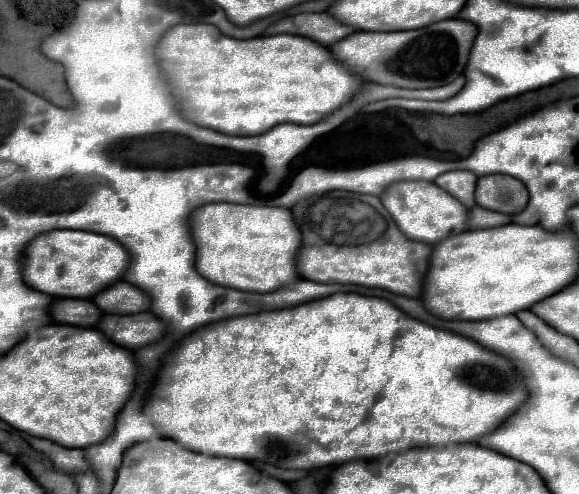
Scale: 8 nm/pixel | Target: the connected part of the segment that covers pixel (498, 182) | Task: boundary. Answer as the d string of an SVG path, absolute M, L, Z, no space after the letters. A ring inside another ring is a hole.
M481 176L477 180L475 202L487 210L515 216L527 206L529 192L523 186L523 182L513 176Z

